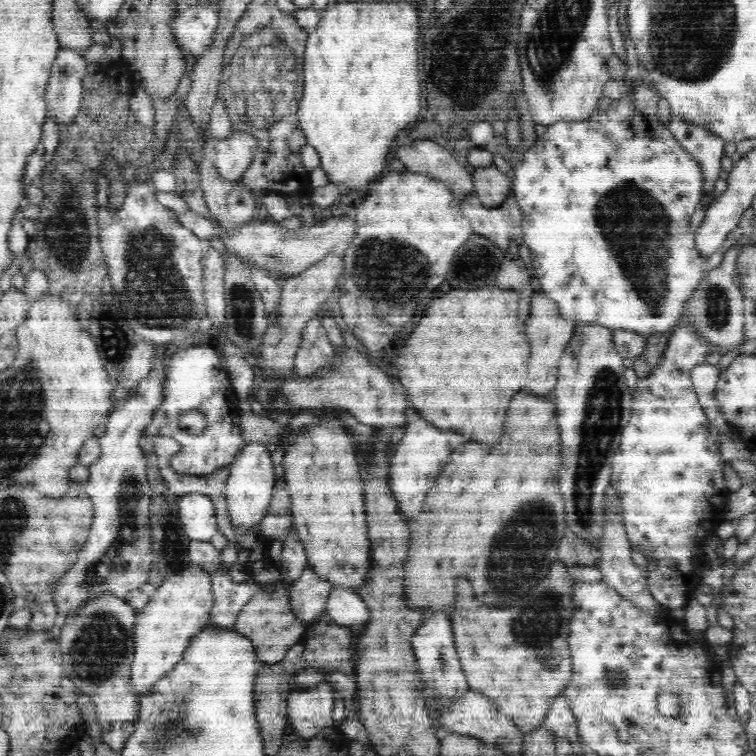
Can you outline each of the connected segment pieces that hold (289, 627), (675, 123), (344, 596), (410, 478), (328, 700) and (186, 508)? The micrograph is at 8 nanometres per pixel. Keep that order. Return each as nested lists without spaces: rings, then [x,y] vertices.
[[[260,587],[250,602],[247,602],[239,613],[234,630],[243,638],[250,639],[251,646],[255,648],[255,658],[267,666],[275,666],[282,662],[285,654],[291,646],[301,642],[304,632],[306,632],[305,623],[299,620],[292,611],[290,604],[288,588],[266,589]]]
[[[673,114],[669,123],[673,136],[702,165],[705,175],[702,196],[708,198],[708,203],[712,204],[714,200],[711,192],[720,176],[720,168],[722,168],[720,160],[724,156],[724,141],[716,137],[712,131],[696,127]]]
[[[333,588],[327,600],[326,612],[339,626],[360,631],[370,622],[370,612],[364,599],[348,588]]]
[[[426,420],[406,424],[404,436],[394,446],[387,480],[391,494],[398,500],[399,514],[404,514],[408,520],[412,520],[420,514],[420,508],[422,508],[422,502],[424,502],[428,490],[432,488],[434,480],[440,476],[444,464],[448,462],[448,456],[460,444],[464,444],[464,438],[460,434],[442,432],[442,430],[434,428],[432,424],[428,424]]]
[[[321,683],[310,689],[298,690],[294,687],[290,690],[287,700],[287,719],[288,725],[295,729],[300,737],[310,739],[318,736],[322,728],[328,728],[335,723],[332,718],[334,711],[334,690],[328,683]]]
[[[198,492],[181,495],[178,517],[191,540],[212,541],[219,534],[214,502],[208,495]]]

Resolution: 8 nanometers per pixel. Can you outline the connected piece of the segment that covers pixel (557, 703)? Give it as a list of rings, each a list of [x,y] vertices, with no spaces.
[[[563,694],[558,695],[553,700],[553,704],[546,713],[541,726],[556,737],[562,737],[568,739],[570,742],[579,744],[580,739],[575,716],[570,710],[570,703],[566,702]]]

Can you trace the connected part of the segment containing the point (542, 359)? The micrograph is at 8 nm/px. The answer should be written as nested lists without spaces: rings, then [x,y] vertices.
[[[536,291],[533,294],[529,320],[524,322],[526,338],[530,340],[530,346],[532,346],[532,354],[528,358],[528,374],[532,378],[528,388],[532,394],[536,394],[536,396],[552,394],[558,380],[559,360],[564,355],[572,335],[575,333],[575,325],[575,321],[566,320],[560,315],[558,305],[544,292]]]

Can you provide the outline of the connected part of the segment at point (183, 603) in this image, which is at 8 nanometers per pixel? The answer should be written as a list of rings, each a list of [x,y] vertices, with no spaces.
[[[190,565],[182,572],[166,578],[156,590],[156,594],[149,598],[144,609],[137,614],[134,626],[134,658],[131,666],[131,680],[135,693],[139,697],[149,697],[155,691],[154,686],[168,672],[182,660],[185,650],[192,644],[192,640],[211,624],[210,612],[214,604],[212,577],[203,571],[202,567]]]

